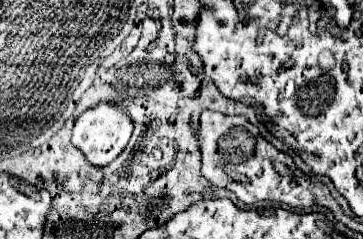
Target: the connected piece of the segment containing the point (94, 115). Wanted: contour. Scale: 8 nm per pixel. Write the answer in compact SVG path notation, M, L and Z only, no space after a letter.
M101 101L97 107L87 109L77 117L71 143L85 153L89 163L93 163L97 167L105 167L125 149L125 145L131 137L131 131L133 131L133 123L129 121L129 117L117 105Z

